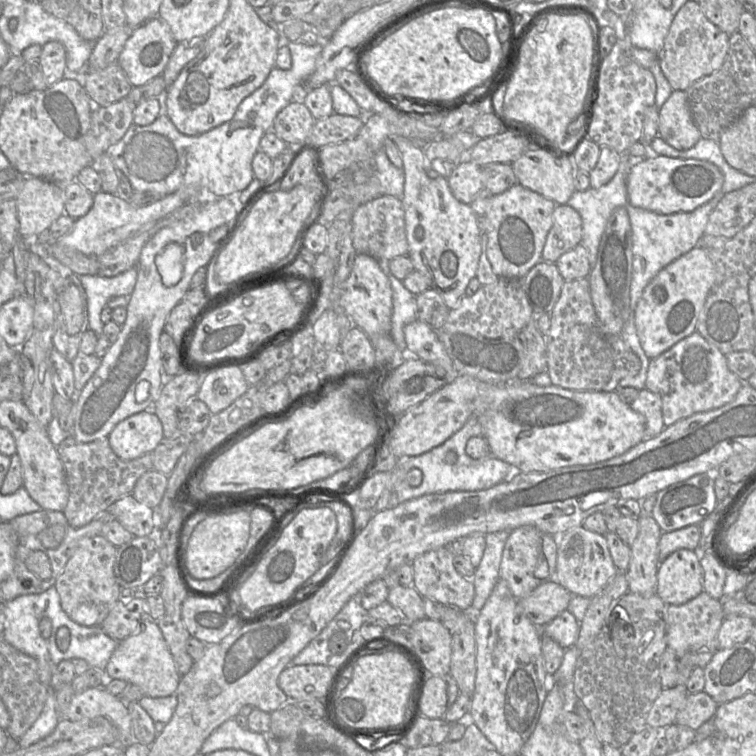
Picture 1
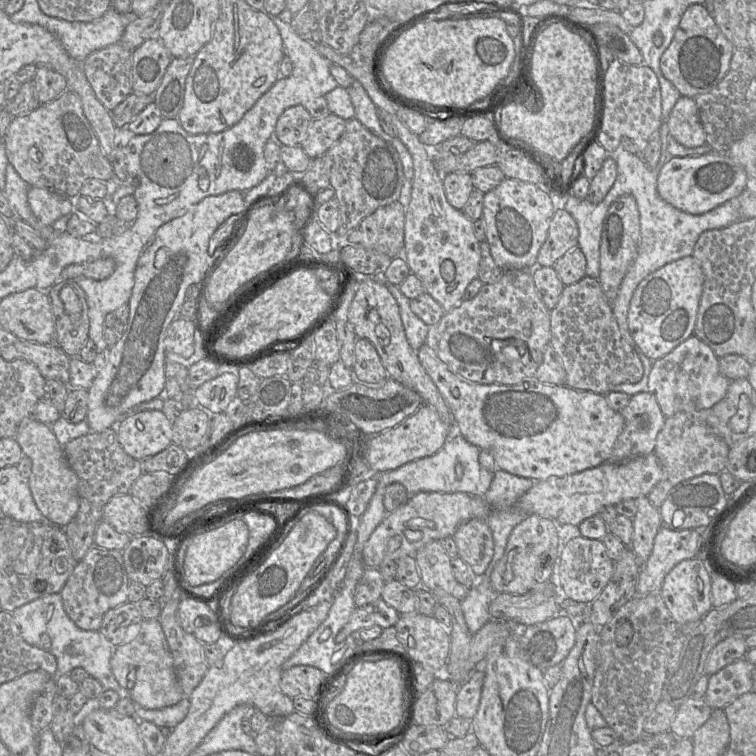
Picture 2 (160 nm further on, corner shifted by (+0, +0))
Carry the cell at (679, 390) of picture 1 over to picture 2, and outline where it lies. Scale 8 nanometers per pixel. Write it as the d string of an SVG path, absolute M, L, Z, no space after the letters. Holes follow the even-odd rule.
M694 334L670 353L652 363L648 392L652 393L665 418L680 411L710 409L723 399L730 381L719 371L719 358Z

